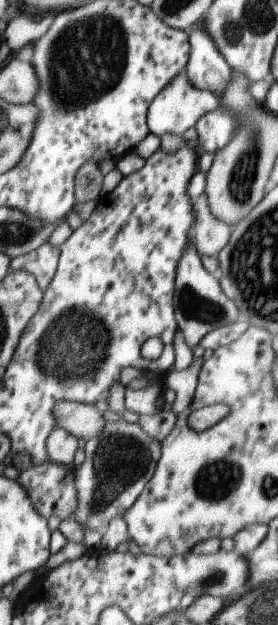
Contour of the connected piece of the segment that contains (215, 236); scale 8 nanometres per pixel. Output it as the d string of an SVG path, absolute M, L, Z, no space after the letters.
M204 193L199 194L192 203L195 216L192 243L195 250L199 257L217 257L229 240L231 226L211 214Z

